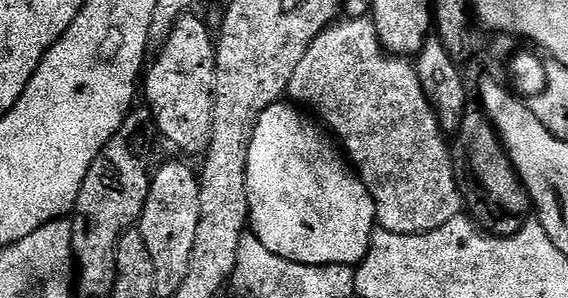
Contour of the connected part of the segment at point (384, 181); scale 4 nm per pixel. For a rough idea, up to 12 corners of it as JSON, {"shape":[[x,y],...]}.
{"shape":[[333,23],[288,94],[313,108],[383,231],[464,210],[415,65]]}

